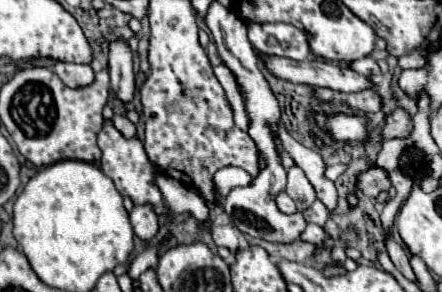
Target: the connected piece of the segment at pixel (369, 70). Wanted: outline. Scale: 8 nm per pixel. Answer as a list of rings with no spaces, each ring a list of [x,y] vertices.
[[[363,57],[363,59],[359,59],[359,61],[353,61],[353,63],[349,63],[349,67],[351,67],[353,71],[365,75],[365,77],[373,77],[373,75],[379,75],[379,73],[381,73],[381,71],[379,71],[379,65],[377,65],[375,59],[371,59],[371,57]]]

